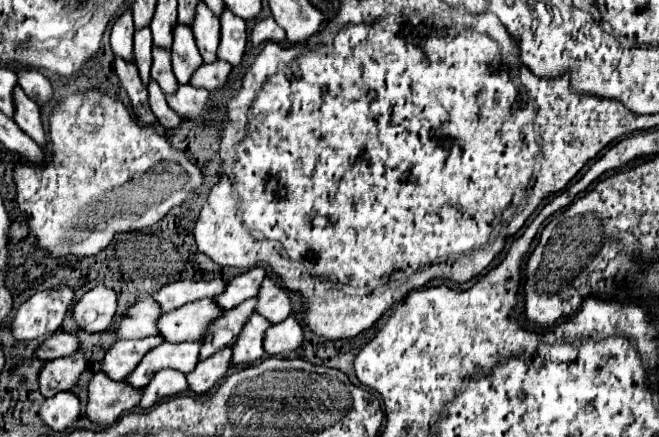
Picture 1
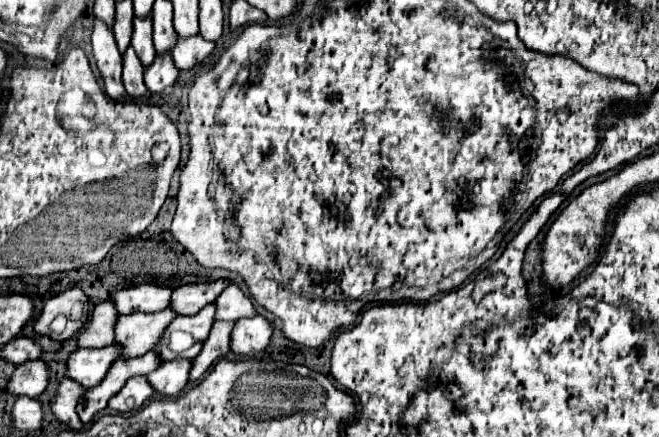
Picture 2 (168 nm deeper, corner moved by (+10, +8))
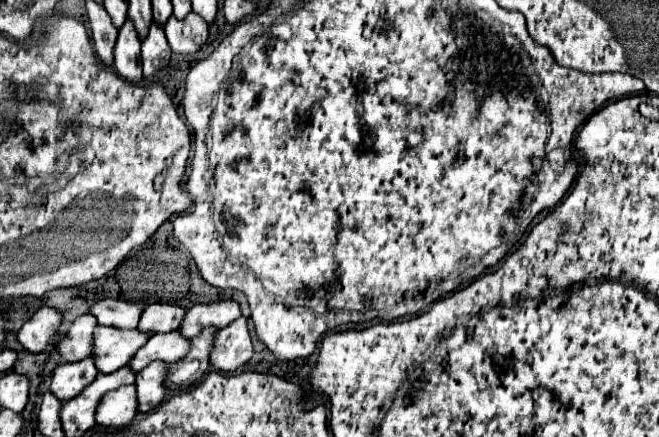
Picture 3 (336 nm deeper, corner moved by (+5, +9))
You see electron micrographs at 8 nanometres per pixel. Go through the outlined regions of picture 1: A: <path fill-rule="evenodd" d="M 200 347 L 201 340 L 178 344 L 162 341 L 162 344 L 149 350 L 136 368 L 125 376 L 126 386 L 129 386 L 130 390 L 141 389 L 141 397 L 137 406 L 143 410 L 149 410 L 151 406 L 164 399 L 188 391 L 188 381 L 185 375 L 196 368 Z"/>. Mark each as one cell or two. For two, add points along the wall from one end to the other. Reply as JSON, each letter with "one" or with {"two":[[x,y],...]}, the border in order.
{"A":{"two":[[185,374],[171,368],[160,369],[143,386],[143,389]]}}

